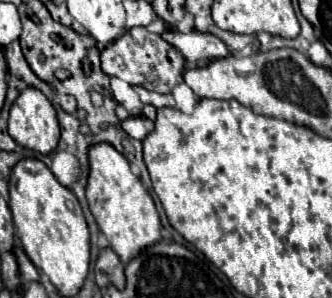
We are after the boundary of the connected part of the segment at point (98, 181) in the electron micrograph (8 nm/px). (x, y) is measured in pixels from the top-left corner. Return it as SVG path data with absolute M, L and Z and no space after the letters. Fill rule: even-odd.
M95 144L89 148L89 182L87 182L87 202L91 214L95 216L101 232L109 240L115 254L123 264L133 260L147 248L147 244L157 244L161 240L161 222L153 198L147 194L139 178L131 172L129 162L109 144Z

